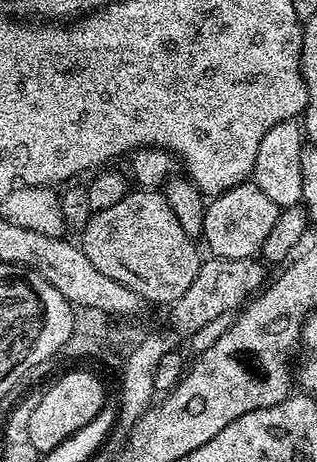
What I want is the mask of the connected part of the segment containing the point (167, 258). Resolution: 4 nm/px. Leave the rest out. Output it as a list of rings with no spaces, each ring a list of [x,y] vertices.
[[[156,189],[131,190],[106,210],[90,215],[79,247],[107,278],[135,290],[144,301],[172,305],[191,286],[202,266],[194,239],[183,230],[168,206],[164,193]]]

